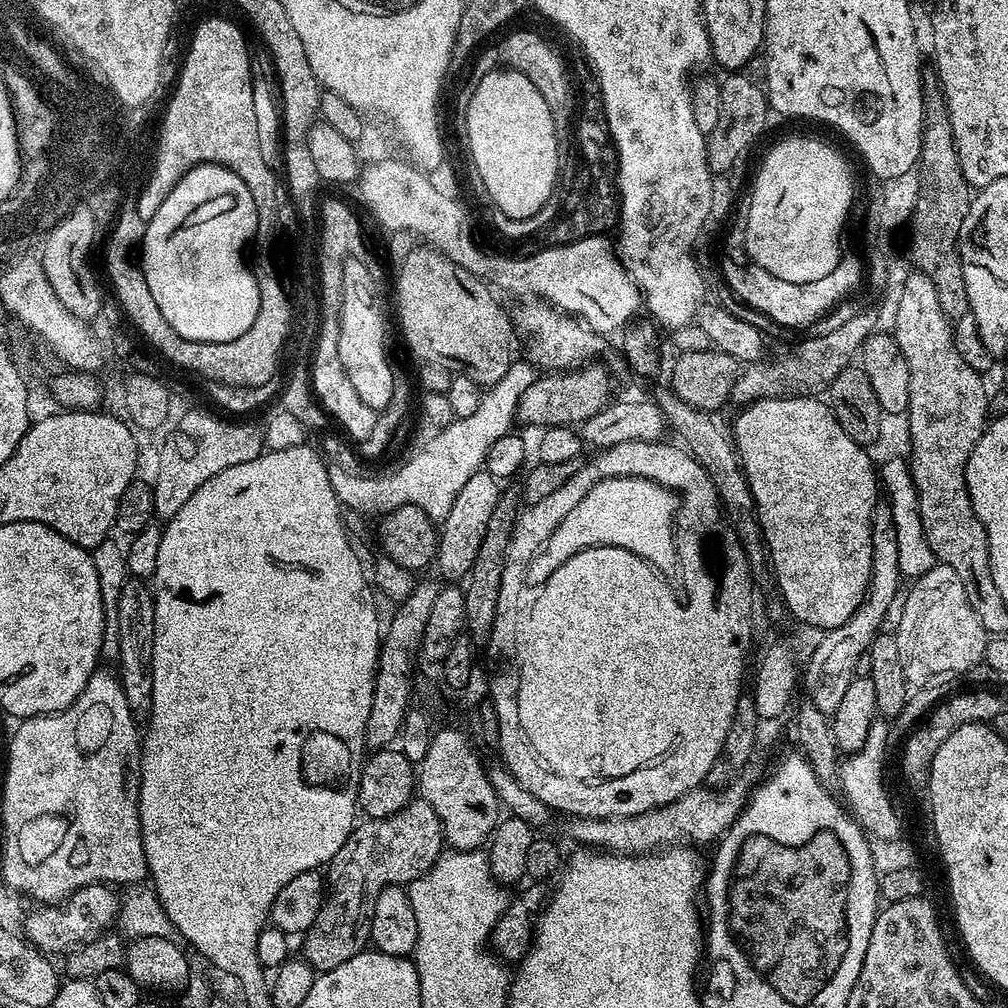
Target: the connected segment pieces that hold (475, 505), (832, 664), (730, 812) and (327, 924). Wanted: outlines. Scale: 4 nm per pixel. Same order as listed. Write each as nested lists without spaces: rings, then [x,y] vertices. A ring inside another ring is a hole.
[[[483,470],[471,476],[462,490],[458,492],[447,518],[442,521],[436,559],[436,567],[438,566],[444,577],[450,579],[447,581],[456,582],[459,581],[456,580],[458,578],[465,579],[469,570],[473,568],[479,547],[482,546],[483,535],[486,534],[491,515],[494,514],[501,495],[502,488],[499,481]]]
[[[877,503],[871,516],[871,582],[868,593],[847,622],[835,629],[827,629],[815,646],[809,660],[806,660],[802,674],[802,684],[810,692],[809,701],[821,713],[831,716],[850,686],[857,677],[856,670],[861,658],[867,655],[873,639],[879,635],[888,610],[891,608],[898,588],[902,583],[898,566],[898,534],[894,525],[891,505]]]
[[[744,778],[737,779],[721,790],[701,786],[682,795],[666,806],[620,819],[582,819],[575,817],[568,824],[569,836],[596,850],[619,855],[645,855],[673,846],[701,846],[713,843],[727,832],[744,811],[750,795],[750,784]]]
[[[413,798],[400,812],[390,817],[365,819],[353,827],[348,841],[334,854],[334,858],[326,866],[326,892],[324,905],[314,918],[314,926],[303,933],[303,959],[320,974],[331,974],[334,966],[342,966],[342,962],[350,962],[360,952],[369,947],[372,939],[372,923],[374,922],[374,902],[378,902],[378,894],[390,884],[407,886],[426,870],[436,864],[436,859],[445,851],[444,831],[438,814],[434,814],[434,806],[423,798]]]

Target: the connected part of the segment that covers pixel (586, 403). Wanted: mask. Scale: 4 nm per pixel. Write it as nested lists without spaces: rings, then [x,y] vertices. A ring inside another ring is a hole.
[[[589,362],[582,368],[574,368],[571,372],[559,374],[544,374],[537,378],[524,394],[516,411],[516,420],[520,424],[540,424],[549,428],[562,428],[565,426],[579,426],[585,424],[594,414],[598,414],[610,403],[608,395],[612,392],[612,380],[604,368],[599,368],[599,363]]]

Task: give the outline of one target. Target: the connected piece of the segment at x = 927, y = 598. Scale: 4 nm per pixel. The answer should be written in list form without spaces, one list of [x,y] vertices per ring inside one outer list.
[[[938,562],[926,574],[915,577],[913,584],[916,585],[909,590],[908,597],[904,600],[904,609],[900,612],[900,621],[894,627],[902,674],[913,689],[932,685],[948,686],[955,676],[967,677],[968,672],[983,661],[990,639],[989,633],[985,632],[982,622],[978,622],[978,614],[974,614],[970,598],[966,598],[962,581],[950,566]]]

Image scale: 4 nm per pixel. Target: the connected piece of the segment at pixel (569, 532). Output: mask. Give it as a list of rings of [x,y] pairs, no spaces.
[[[627,476],[626,478],[610,478],[598,482],[566,518],[550,534],[544,543],[544,548],[530,562],[528,567],[528,584],[539,586],[545,584],[574,554],[587,548],[621,548],[638,554],[650,566],[657,568],[661,574],[676,572],[678,557],[676,542],[678,539],[678,496],[677,493],[646,480],[642,476]]]

